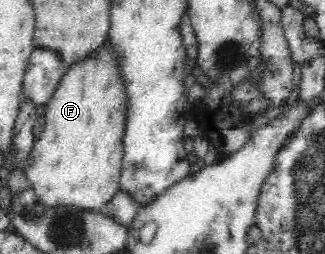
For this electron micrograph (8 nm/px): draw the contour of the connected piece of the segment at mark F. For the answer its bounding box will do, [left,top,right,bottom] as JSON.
[25,39,126,213]

